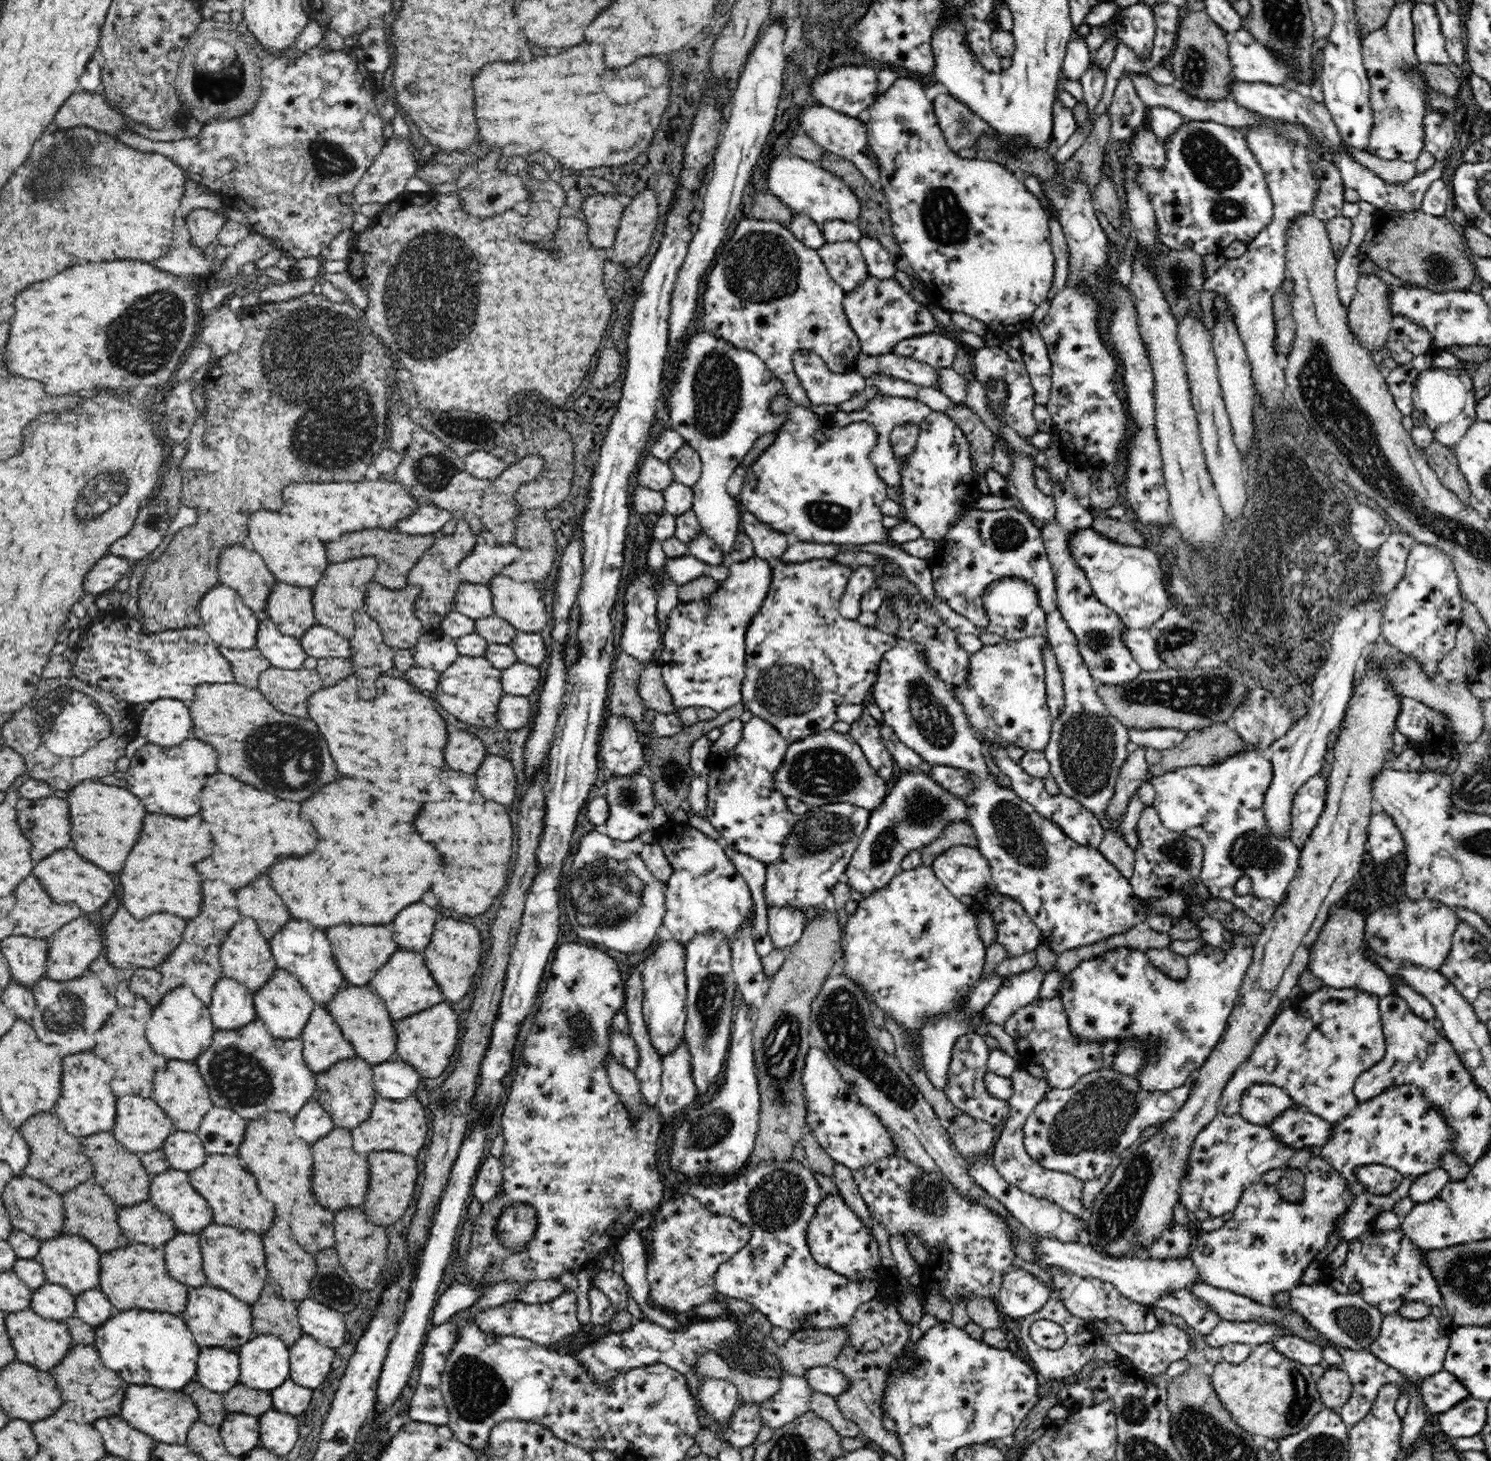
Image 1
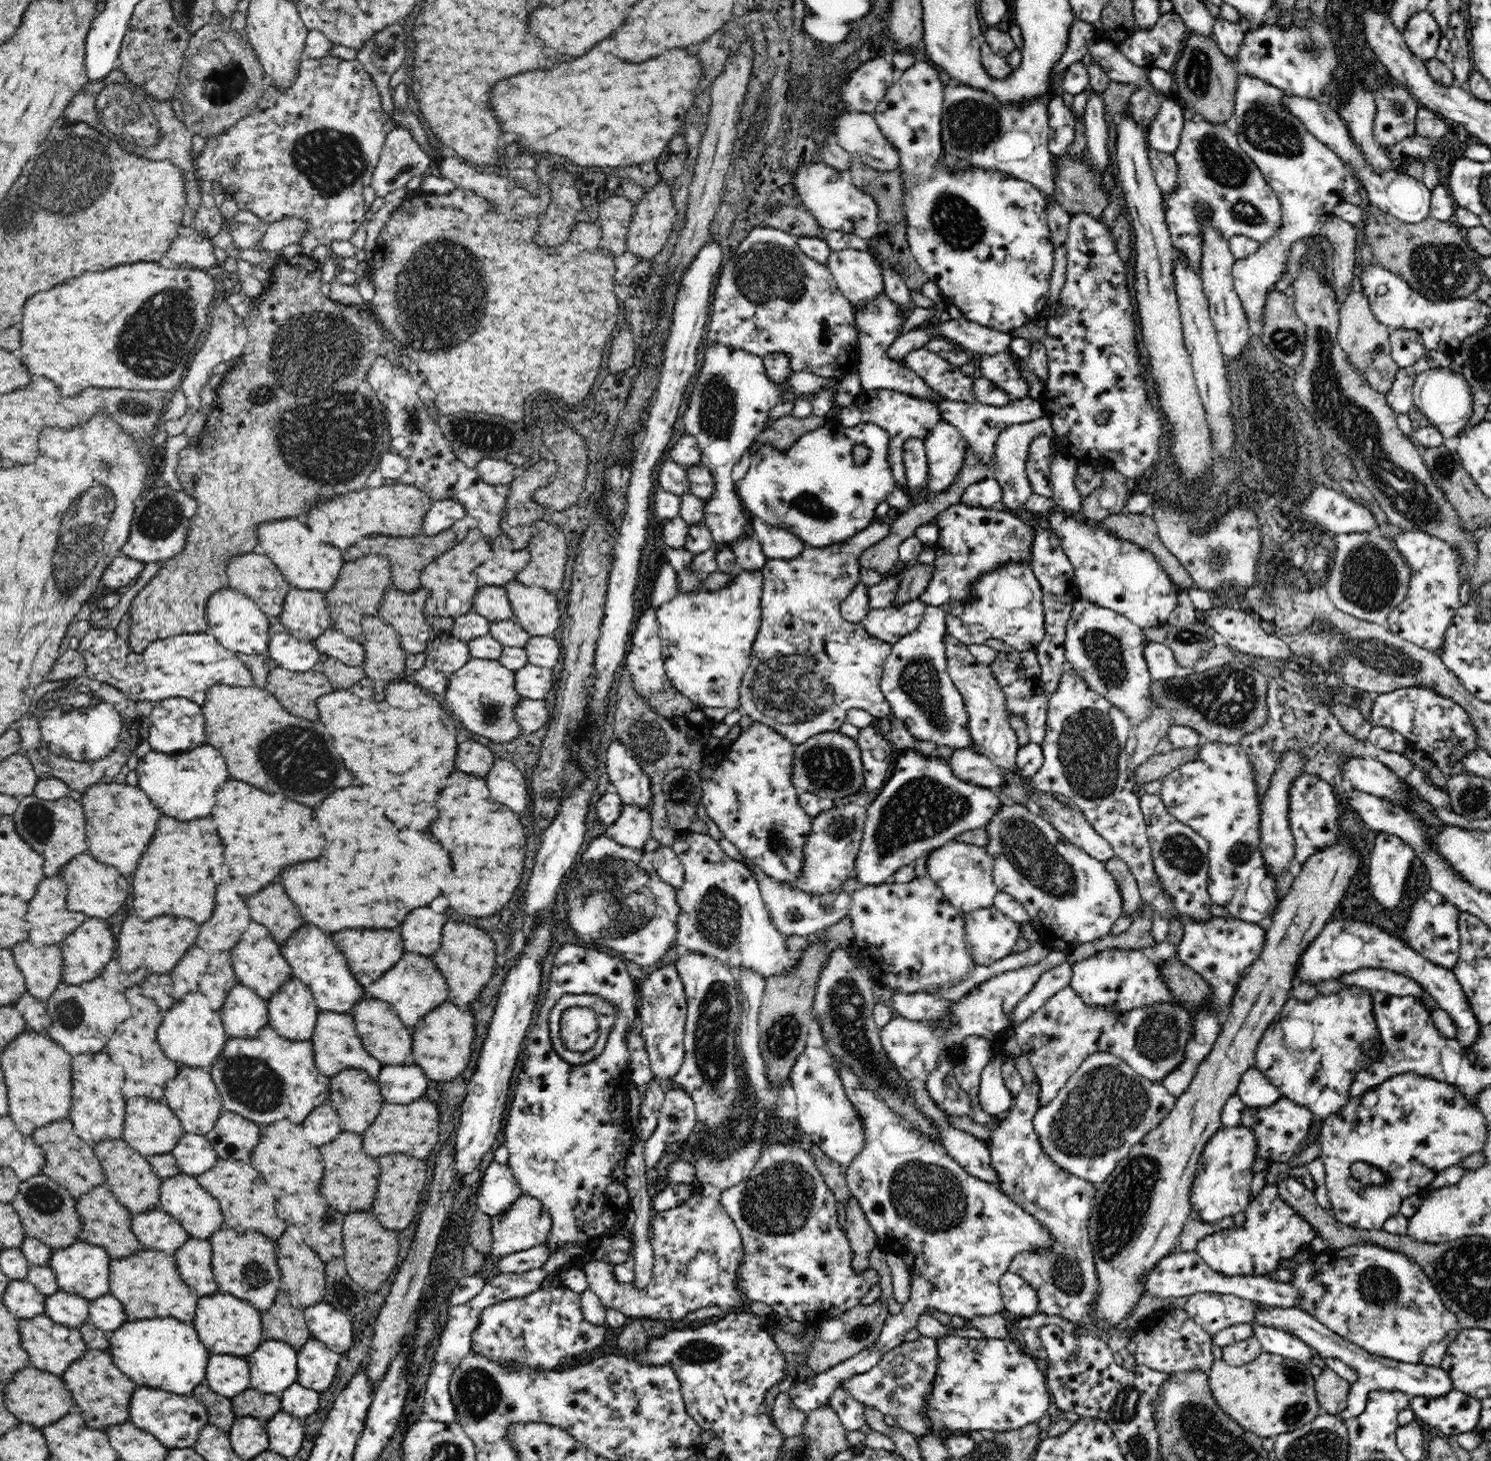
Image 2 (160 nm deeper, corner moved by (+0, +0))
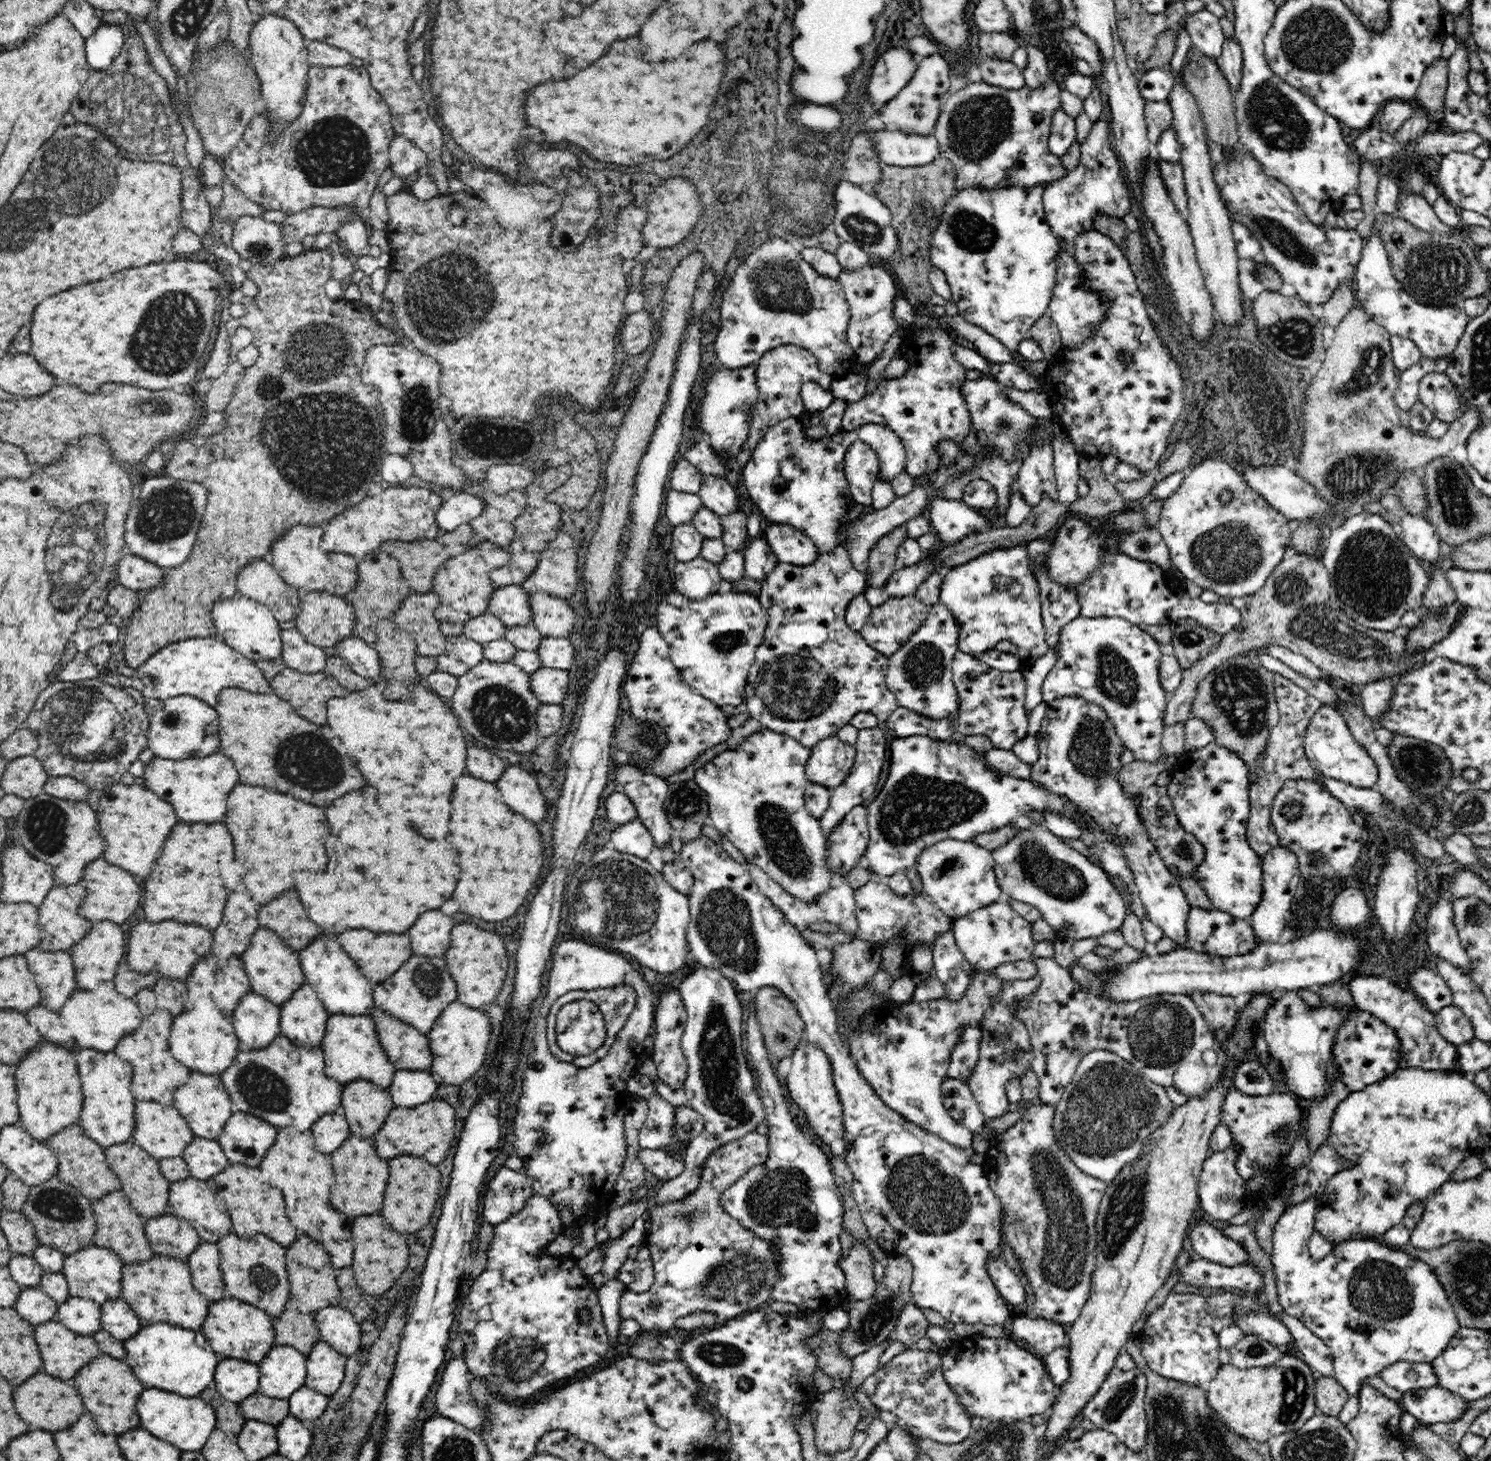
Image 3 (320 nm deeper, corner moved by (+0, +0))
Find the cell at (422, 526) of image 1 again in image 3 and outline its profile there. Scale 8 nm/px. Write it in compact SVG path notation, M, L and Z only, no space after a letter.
M450 494L445 496L439 507L435 522L440 532L451 532L481 516L484 510L483 502L474 494Z

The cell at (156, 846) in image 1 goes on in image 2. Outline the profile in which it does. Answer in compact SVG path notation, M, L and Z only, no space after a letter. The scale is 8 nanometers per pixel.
M162 816L152 844L144 852L138 870L132 876L132 898L134 912L142 920L156 918L158 914L184 914L194 922L206 922L212 914L214 894L218 884L206 870L208 860L222 858L222 842L218 842L218 832L210 818L178 822L174 818Z

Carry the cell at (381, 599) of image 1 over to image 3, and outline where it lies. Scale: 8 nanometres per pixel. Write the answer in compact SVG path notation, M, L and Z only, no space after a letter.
M411 592L402 602L402 606L394 612L392 620L403 631L416 640L418 655L438 657L446 648L446 636L440 631L440 622L434 616L434 610L439 606L439 597L433 593Z

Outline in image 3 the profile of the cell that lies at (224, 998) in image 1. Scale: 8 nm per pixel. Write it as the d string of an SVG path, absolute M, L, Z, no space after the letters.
M253 991L243 995L230 1018L240 1051L266 1047L274 1038L278 1038L281 1034L279 1010L277 1005Z

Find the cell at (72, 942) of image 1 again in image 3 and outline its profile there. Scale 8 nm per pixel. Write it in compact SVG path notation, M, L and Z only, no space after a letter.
M106 920L94 921L91 930L70 948L76 985L80 990L95 991L99 983L114 981L116 968L125 959L126 934L119 924Z

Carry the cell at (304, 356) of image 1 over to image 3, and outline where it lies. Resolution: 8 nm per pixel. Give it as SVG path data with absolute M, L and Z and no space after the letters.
M329 247L321 250L307 250L301 255L295 257L286 256L282 260L274 263L253 264L246 272L249 278L258 287L257 297L245 296L241 302L246 307L246 314L242 318L230 320L230 327L245 326L252 334L251 344L258 349L258 358L252 366L246 367L242 378L238 380L234 388L234 396L228 402L228 408L225 408L227 426L218 434L210 435L198 442L184 439L178 443L174 450L168 455L169 462L164 466L163 473L168 474L181 481L190 481L200 483L207 490L207 505L205 514L199 527L198 537L196 538L193 550L190 556L180 566L172 568L164 576L162 584L158 587L151 588L142 603L139 603L138 610L135 610L130 616L126 630L123 634L123 652L126 664L134 669L142 666L144 662L160 648L166 647L172 642L178 642L186 638L212 638L215 636L215 624L211 617L211 608L213 603L218 599L232 598L237 592L237 575L240 568L250 564L258 559L268 559L272 542L282 536L290 527L295 524L302 524L308 527L320 527L323 523L334 519L347 507L354 506L355 503L362 502L366 498L368 489L373 481L374 474L366 474L368 468L362 464L370 464L372 456L378 456L379 466L381 458L384 456L383 446L383 427L382 412L380 411L379 392L374 386L366 385L361 379L361 368L365 364L366 351L374 345L396 345L398 338L396 332L382 326L375 314L362 301L349 301L345 298L329 298L326 296L326 282L332 278L332 249Z

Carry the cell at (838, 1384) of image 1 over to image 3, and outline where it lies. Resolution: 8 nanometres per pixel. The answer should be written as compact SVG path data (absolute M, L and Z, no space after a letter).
M908 1348L896 1355L883 1367L860 1384L879 1410L888 1410L920 1437L942 1444L956 1444L969 1437L970 1415L951 1392L942 1377L941 1356L918 1348Z

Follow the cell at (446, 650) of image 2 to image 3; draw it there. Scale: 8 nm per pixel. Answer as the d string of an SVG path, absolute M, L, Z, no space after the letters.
M462 634L446 638L446 648L437 659L437 671L462 676L484 658L482 645Z

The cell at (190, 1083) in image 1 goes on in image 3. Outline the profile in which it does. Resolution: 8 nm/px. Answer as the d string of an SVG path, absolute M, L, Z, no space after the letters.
M196 1071L190 1072L190 1078L186 1080L186 1083L175 1087L174 1107L186 1119L187 1125L195 1136L210 1140L216 1140L222 1135L226 1120L233 1113L230 1095L226 1092L220 1076Z

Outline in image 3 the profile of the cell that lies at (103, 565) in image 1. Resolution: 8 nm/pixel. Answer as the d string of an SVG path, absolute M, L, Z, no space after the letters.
M124 553L116 569L115 584L137 592L158 587L164 580L164 570L161 566L136 555Z

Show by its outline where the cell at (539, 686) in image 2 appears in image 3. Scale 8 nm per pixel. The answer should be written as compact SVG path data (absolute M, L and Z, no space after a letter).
M541 667L530 673L530 690L542 705L558 704L571 692L568 671Z

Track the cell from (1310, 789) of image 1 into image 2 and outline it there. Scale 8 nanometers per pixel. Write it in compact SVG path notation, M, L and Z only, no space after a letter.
M1302 773L1296 777L1289 788L1289 825L1295 840L1294 857L1300 864L1306 862L1310 854L1333 843L1337 837L1338 798L1337 789L1324 782L1317 775Z

